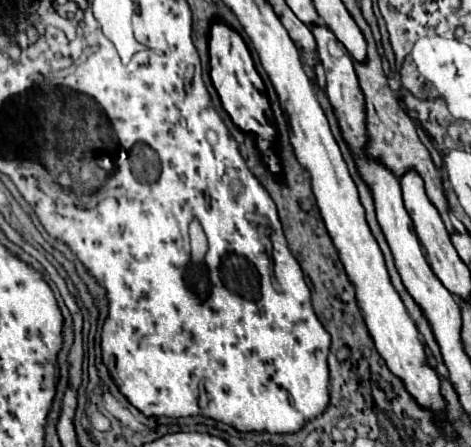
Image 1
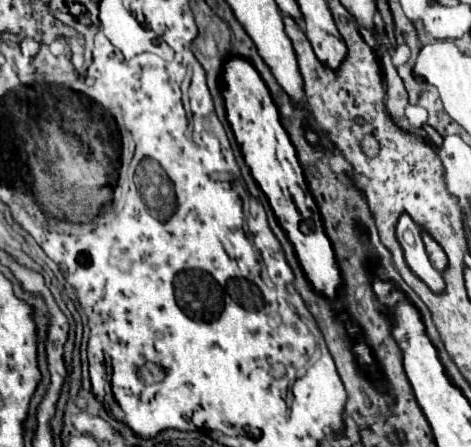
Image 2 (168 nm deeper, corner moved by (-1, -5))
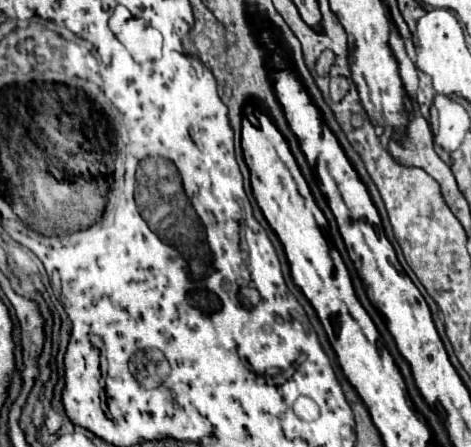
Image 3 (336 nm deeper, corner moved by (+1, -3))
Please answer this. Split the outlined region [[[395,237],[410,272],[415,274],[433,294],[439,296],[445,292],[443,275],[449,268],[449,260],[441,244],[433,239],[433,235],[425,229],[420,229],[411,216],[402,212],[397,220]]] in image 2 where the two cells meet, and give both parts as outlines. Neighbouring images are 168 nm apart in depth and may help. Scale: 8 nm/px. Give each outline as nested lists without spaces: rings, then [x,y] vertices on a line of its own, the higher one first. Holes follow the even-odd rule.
[[[402,212],[397,220],[395,237],[401,246],[403,259],[410,272],[415,274],[433,294],[439,296],[445,292],[445,279],[429,261],[421,239],[420,227],[405,212]]]
[[[420,229],[420,233],[425,251],[429,256],[429,261],[431,261],[433,268],[435,268],[437,272],[444,275],[444,272],[449,268],[449,260],[445,250],[443,250],[441,244],[437,243],[437,240],[433,239],[433,235],[430,235],[425,229]]]

